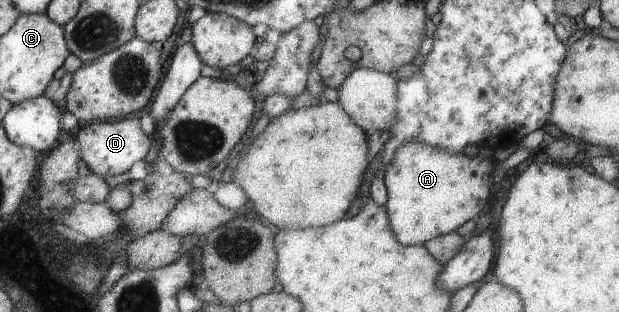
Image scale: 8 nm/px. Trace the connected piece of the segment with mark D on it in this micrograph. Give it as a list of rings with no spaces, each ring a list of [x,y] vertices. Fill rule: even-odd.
[[[124,118],[121,121],[93,122],[77,135],[80,142],[81,157],[93,173],[105,177],[129,171],[137,161],[147,157],[151,149],[151,136],[145,133],[140,120]]]

